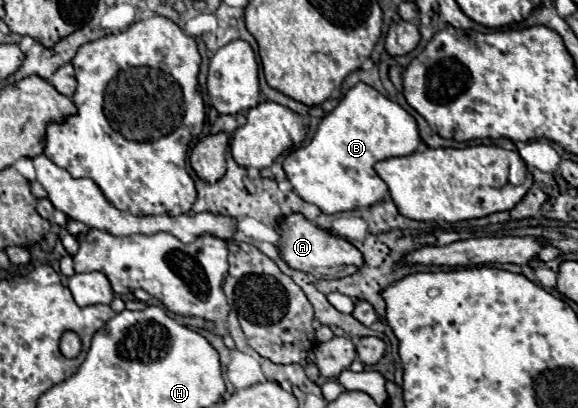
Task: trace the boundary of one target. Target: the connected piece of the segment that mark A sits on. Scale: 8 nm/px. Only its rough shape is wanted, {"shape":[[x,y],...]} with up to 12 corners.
{"shape":[[302,213],[280,217],[286,265],[342,279],[364,263],[348,239]]}

